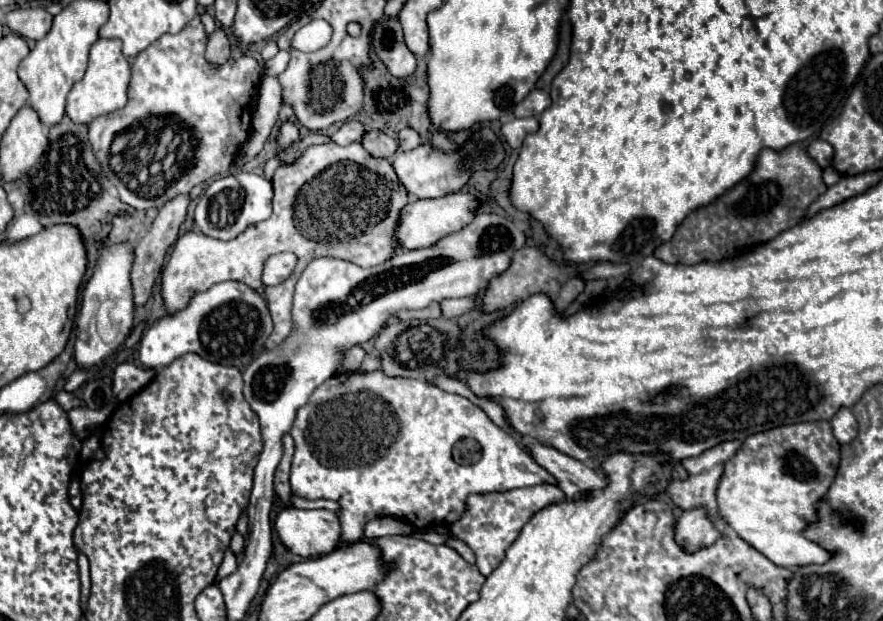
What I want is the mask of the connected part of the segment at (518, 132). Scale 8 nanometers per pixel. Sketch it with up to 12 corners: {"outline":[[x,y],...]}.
{"outline":[[533,116],[501,126],[509,146],[521,148],[527,134],[539,130]]}

